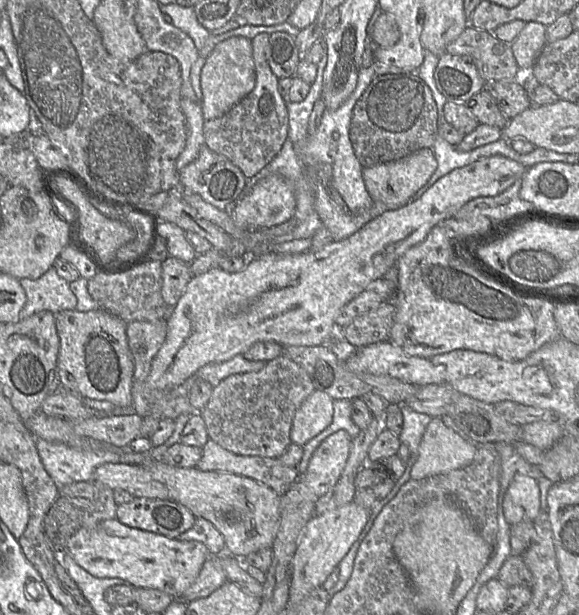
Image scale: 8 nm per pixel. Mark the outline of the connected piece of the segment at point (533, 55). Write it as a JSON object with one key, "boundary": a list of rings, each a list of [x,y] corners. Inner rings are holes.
{"boundary":[[[529,21],[511,43],[513,55],[521,71],[530,71],[546,45],[546,26]]]}

